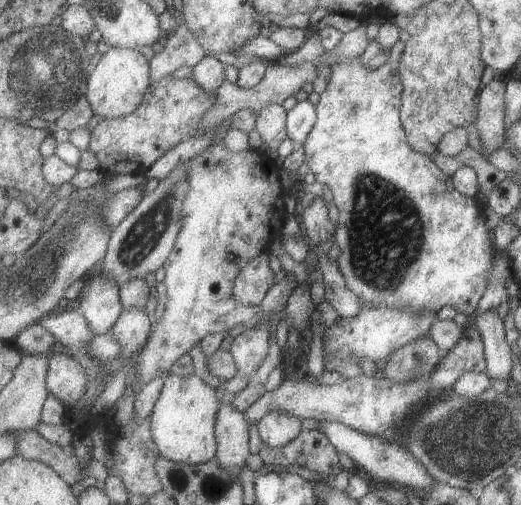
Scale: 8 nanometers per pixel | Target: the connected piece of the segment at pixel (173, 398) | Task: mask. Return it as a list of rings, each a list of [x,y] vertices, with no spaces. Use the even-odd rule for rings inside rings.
[[[197,374],[186,377],[169,375],[152,414],[153,436],[160,454],[169,460],[192,465],[216,458],[216,426],[222,407],[219,399],[217,388],[211,387]]]

